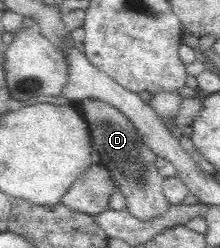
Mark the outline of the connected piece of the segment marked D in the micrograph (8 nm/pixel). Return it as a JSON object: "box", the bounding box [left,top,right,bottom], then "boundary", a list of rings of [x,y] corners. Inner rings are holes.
{"box":[80,97,170,222],"boundary":[[[86,97],[80,102],[80,115],[88,124],[92,148],[99,153],[100,164],[109,168],[116,186],[126,197],[126,208],[141,222],[150,222],[170,208],[163,193],[163,177],[155,165],[157,154],[145,144],[138,129],[126,115],[103,100]]]}

